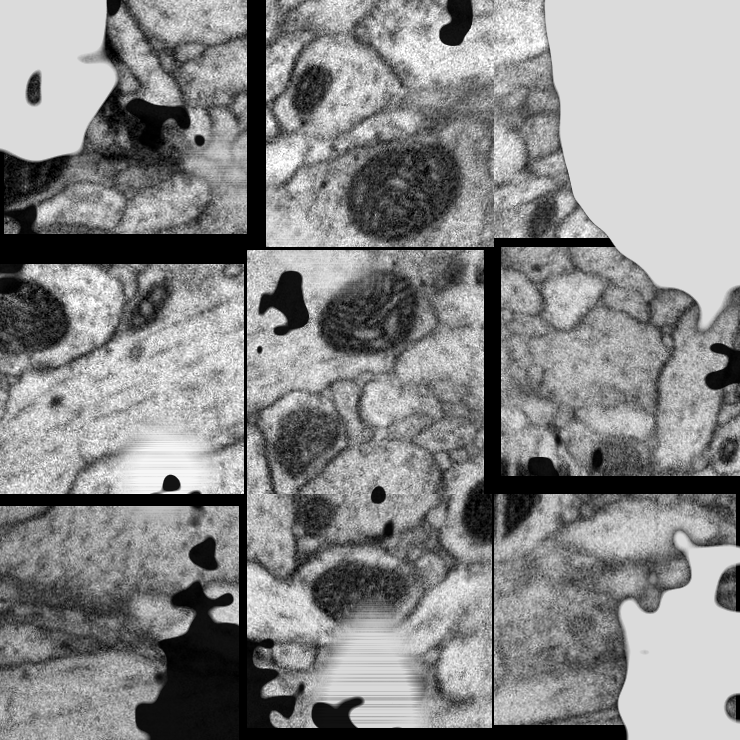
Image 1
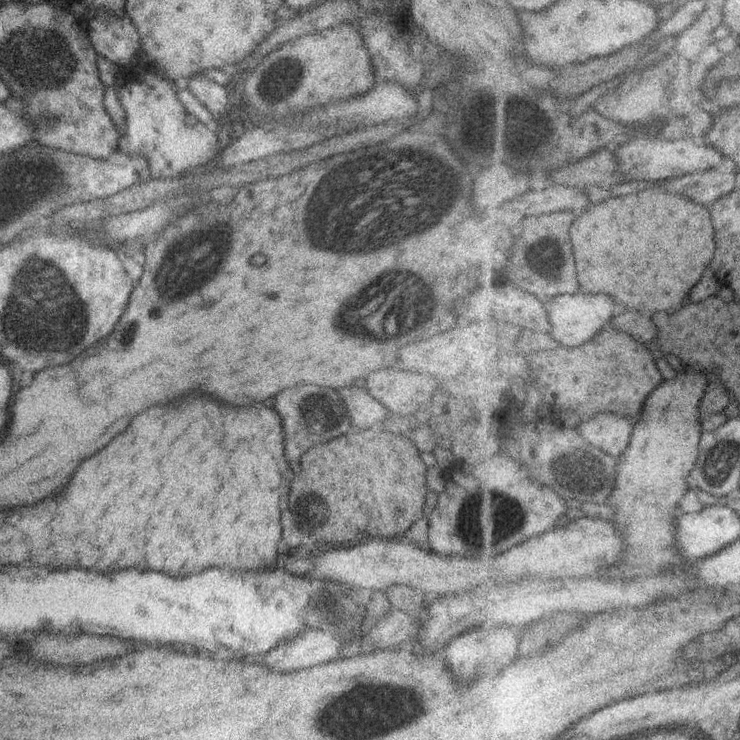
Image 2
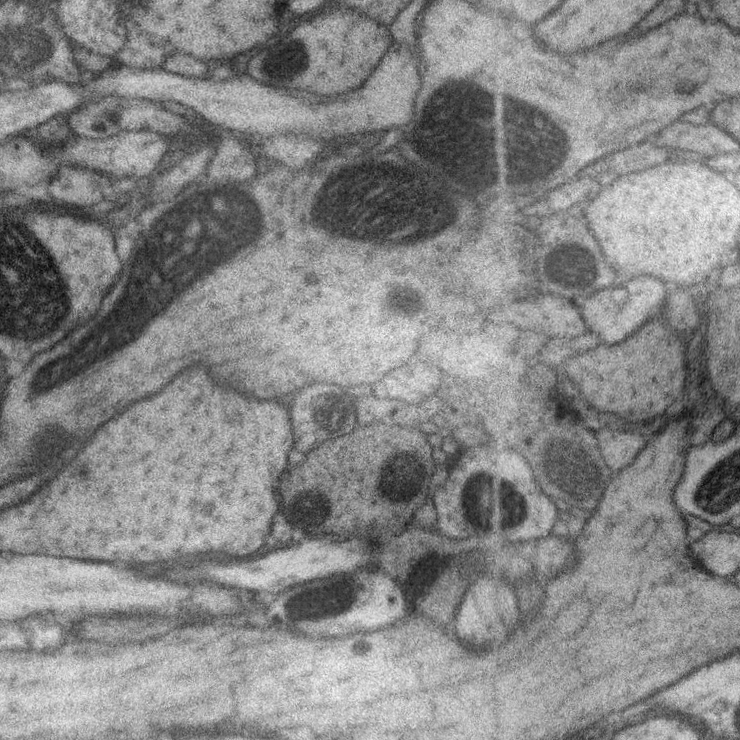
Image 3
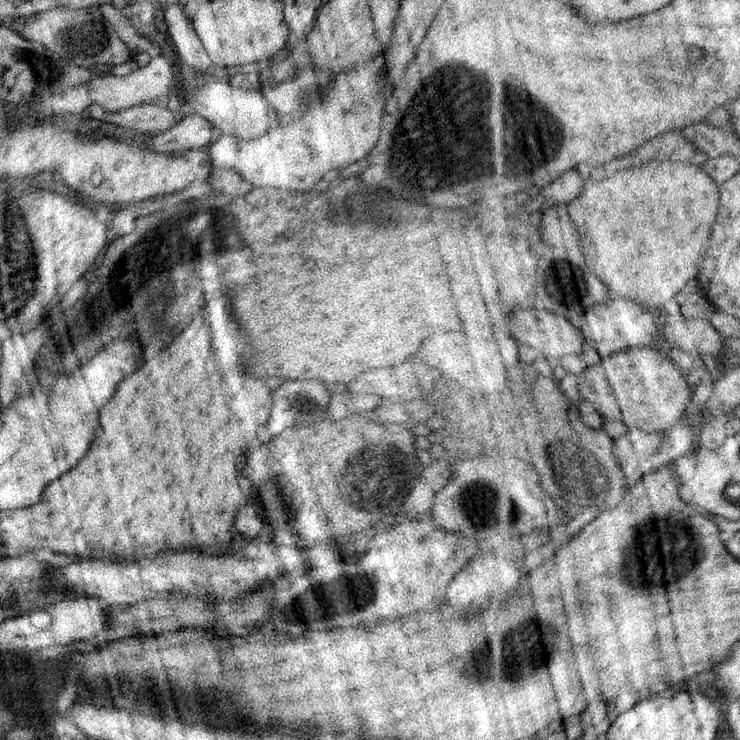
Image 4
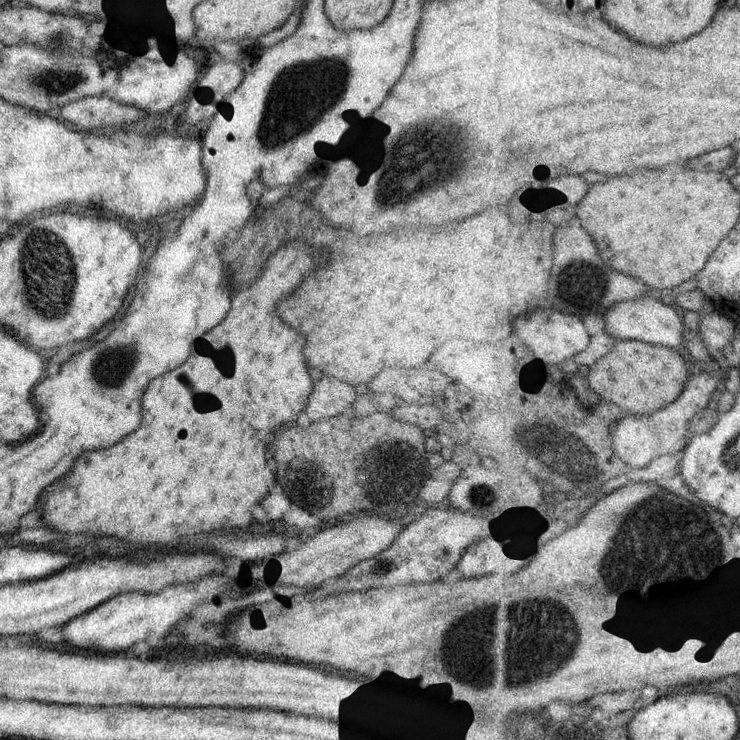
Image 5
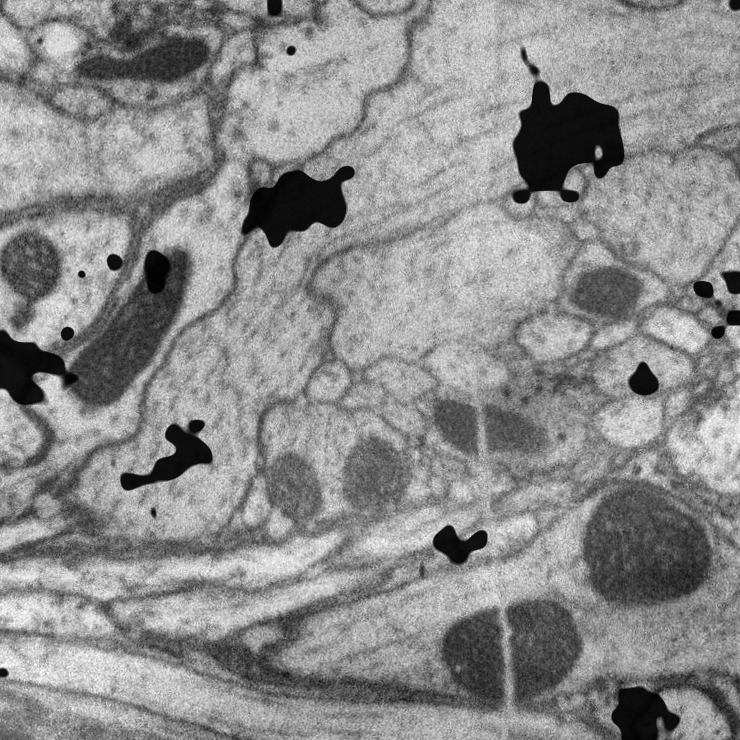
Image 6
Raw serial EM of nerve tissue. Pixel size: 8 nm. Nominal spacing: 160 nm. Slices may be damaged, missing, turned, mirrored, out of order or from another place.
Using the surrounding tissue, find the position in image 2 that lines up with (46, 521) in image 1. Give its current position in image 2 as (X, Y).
(58, 529)

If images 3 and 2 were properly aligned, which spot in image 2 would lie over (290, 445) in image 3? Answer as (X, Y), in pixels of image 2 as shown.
(285, 431)

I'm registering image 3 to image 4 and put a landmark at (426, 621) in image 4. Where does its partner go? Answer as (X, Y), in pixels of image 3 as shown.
(429, 612)

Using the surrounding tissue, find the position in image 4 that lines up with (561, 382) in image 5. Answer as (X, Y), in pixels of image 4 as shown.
(563, 388)

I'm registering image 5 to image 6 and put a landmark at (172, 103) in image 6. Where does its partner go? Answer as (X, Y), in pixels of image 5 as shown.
(173, 118)

